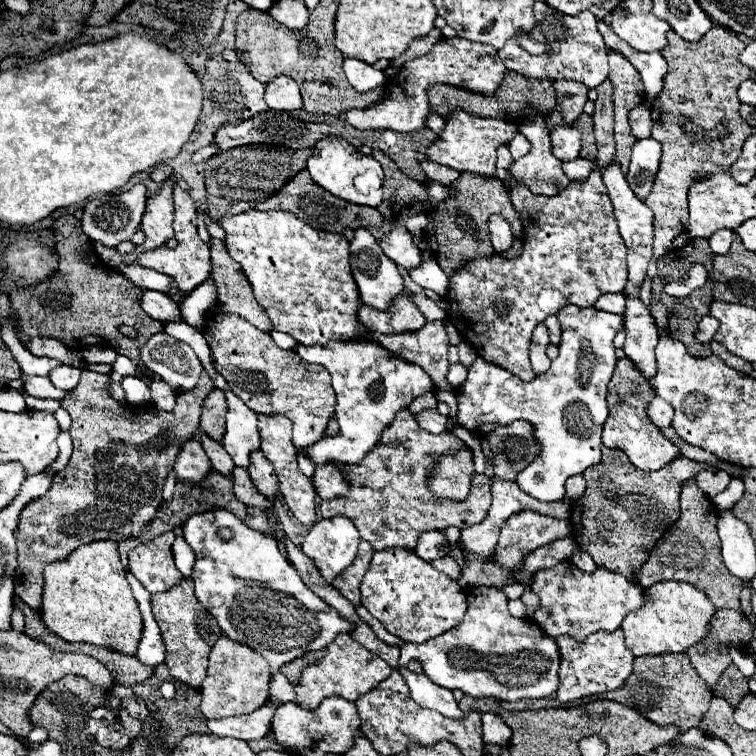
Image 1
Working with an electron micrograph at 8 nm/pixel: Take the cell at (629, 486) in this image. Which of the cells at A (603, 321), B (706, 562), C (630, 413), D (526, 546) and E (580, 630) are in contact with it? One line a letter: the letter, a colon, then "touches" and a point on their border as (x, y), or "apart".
A: touches (597, 462)
B: touches (667, 528)
C: touches (634, 464)
D: touches (570, 527)
E: touches (617, 572)

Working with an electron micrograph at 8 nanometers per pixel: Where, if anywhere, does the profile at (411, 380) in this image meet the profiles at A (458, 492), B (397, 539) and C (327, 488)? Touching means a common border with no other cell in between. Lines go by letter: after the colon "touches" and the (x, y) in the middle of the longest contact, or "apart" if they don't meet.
A: apart
B: touches (378, 441)
C: touches (329, 462)

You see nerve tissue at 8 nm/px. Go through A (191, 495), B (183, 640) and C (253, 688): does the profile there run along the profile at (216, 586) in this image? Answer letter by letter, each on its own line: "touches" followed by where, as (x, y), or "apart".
A: touches (213, 510)
B: touches (204, 607)
C: touches (257, 653)

